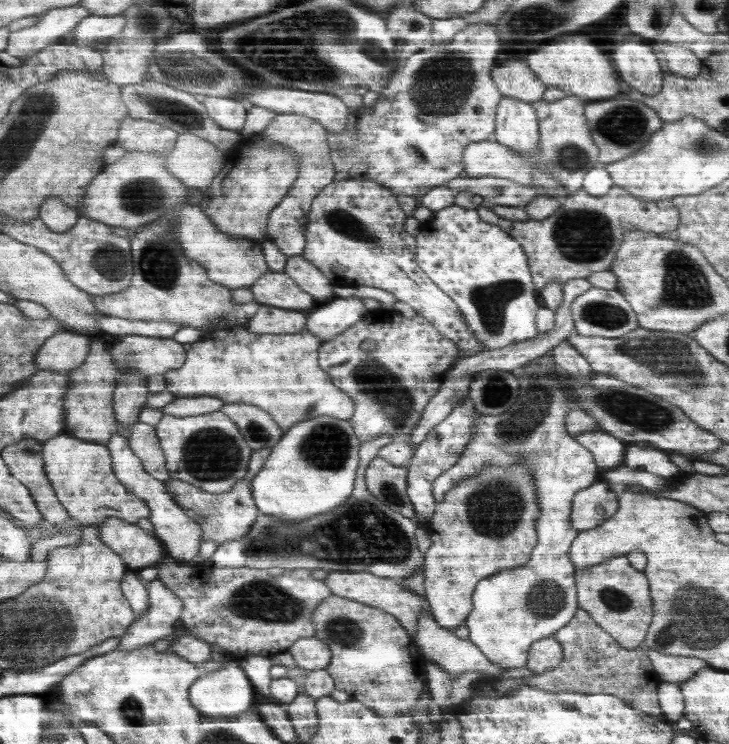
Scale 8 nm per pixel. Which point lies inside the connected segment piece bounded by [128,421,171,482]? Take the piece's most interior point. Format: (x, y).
(144, 441)

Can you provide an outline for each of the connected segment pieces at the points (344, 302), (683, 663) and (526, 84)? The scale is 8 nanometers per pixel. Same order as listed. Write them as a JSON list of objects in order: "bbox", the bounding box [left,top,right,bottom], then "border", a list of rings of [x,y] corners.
[{"bbox":[305,298,365,342],"border":[[[333,298],[328,304],[317,305],[308,316],[305,330],[316,339],[330,342],[342,335],[352,324],[360,321],[365,314],[362,298]]]},{"bbox":[646,650,709,683],"border":[[[646,650],[654,665],[655,672],[666,683],[684,683],[696,675],[702,668],[708,668],[709,662],[693,656],[680,656]]]},{"bbox":[491,60,546,104],"border":[[[506,60],[505,64],[492,70],[491,76],[503,96],[512,96],[531,104],[543,99],[546,85],[536,76],[527,60]]]}]

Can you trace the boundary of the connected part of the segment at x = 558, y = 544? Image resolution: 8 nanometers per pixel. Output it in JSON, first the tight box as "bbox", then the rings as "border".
{"bbox":[436,353,600,670],"border":[[[548,353],[547,355],[543,355],[535,360],[530,360],[526,365],[524,365],[520,371],[518,371],[519,378],[519,397],[516,399],[516,402],[504,413],[498,415],[478,415],[478,419],[476,419],[476,425],[474,425],[474,431],[472,431],[472,439],[468,441],[468,446],[464,447],[464,456],[460,455],[460,459],[456,462],[456,468],[450,468],[448,472],[444,472],[444,476],[440,476],[440,480],[436,480],[436,500],[444,500],[444,494],[450,490],[450,488],[454,488],[460,480],[469,480],[472,477],[476,477],[477,475],[482,474],[483,470],[485,470],[488,466],[486,464],[495,465],[495,468],[503,468],[506,469],[511,467],[510,464],[514,462],[514,457],[518,456],[530,456],[530,464],[531,466],[531,476],[534,477],[534,488],[536,488],[536,502],[540,504],[540,518],[539,522],[536,523],[536,532],[538,533],[538,546],[535,547],[534,554],[532,554],[531,558],[528,559],[527,563],[520,565],[519,567],[508,569],[507,571],[500,571],[495,575],[488,577],[487,579],[482,580],[475,588],[474,595],[472,596],[472,604],[474,607],[472,608],[471,614],[467,617],[465,622],[465,626],[468,627],[469,636],[468,638],[478,646],[478,648],[486,655],[488,660],[503,666],[507,670],[523,670],[524,666],[527,663],[527,654],[530,648],[530,645],[537,640],[542,638],[548,638],[548,636],[553,635],[556,631],[560,630],[563,626],[566,626],[574,613],[576,613],[578,608],[578,588],[575,586],[575,572],[577,571],[574,568],[574,563],[570,561],[570,555],[568,552],[571,550],[572,544],[575,542],[577,532],[574,528],[572,528],[572,506],[574,506],[574,500],[576,494],[579,491],[584,491],[586,488],[591,487],[592,484],[598,482],[598,472],[600,471],[598,465],[595,462],[595,456],[591,452],[590,449],[584,448],[583,444],[580,444],[575,437],[568,432],[568,428],[566,425],[566,418],[568,418],[568,413],[570,413],[570,409],[575,408],[574,402],[570,400],[570,398],[564,398],[564,388],[560,388],[560,382],[558,382],[559,370],[556,369],[556,364],[554,364],[554,360],[552,360],[552,354]]]}

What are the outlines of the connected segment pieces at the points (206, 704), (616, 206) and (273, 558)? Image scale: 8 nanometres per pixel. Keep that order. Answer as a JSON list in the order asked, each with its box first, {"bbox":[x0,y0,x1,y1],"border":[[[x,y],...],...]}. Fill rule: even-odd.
[{"bbox":[190,659,254,717],"border":[[[229,659],[225,663],[219,663],[219,670],[201,674],[199,679],[190,687],[190,700],[191,704],[204,717],[236,717],[246,712],[250,706],[253,706],[254,690],[252,690],[251,680],[247,676],[247,672],[241,664],[234,659]]]},{"bbox":[476,186,679,290],"border":[[[614,186],[605,196],[591,196],[581,189],[574,194],[566,194],[561,201],[559,210],[545,220],[510,221],[497,216],[487,203],[476,209],[483,221],[499,227],[520,242],[532,280],[541,290],[552,282],[563,285],[568,280],[608,271],[628,232],[641,231],[667,237],[674,235],[679,226],[678,210],[671,205],[670,199],[646,201],[619,186]]]},{"bbox":[206,434,425,581],"border":[[[388,434],[378,436],[378,438],[370,440],[370,442],[362,442],[362,446],[359,448],[361,461],[358,466],[358,481],[355,483],[354,493],[342,505],[332,508],[332,511],[326,511],[302,521],[282,521],[282,519],[278,519],[274,515],[259,513],[246,535],[238,540],[229,540],[224,542],[224,544],[218,545],[213,555],[206,561],[207,564],[210,567],[218,568],[270,569],[280,567],[288,568],[288,570],[304,568],[311,571],[315,568],[322,568],[322,570],[326,571],[368,571],[376,576],[396,581],[406,579],[412,573],[420,573],[422,571],[420,567],[422,567],[422,563],[425,563],[425,556],[420,552],[416,540],[415,532],[418,527],[416,521],[402,516],[399,512],[386,505],[386,503],[376,499],[372,492],[366,488],[366,481],[364,481],[372,460],[378,457],[383,446],[390,442],[392,442],[392,436],[388,436]]]}]

